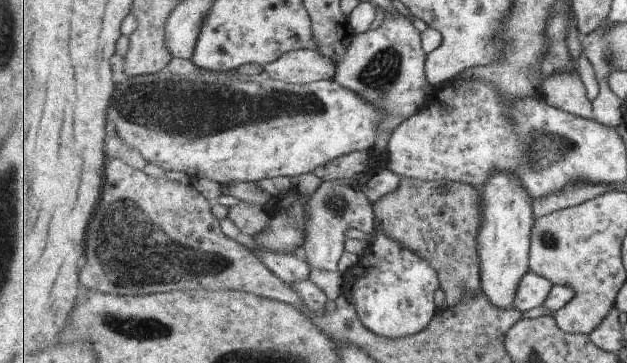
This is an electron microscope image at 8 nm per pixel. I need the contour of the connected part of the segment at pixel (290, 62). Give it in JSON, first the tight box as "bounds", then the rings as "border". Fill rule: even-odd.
{"bounds":[265,49,335,85],"border":[[[315,49],[289,52],[276,63],[265,67],[265,73],[287,83],[305,85],[335,78],[335,63]]]}

